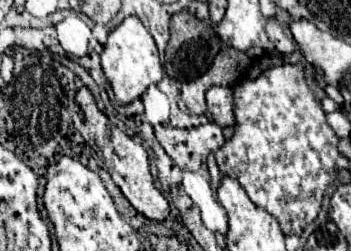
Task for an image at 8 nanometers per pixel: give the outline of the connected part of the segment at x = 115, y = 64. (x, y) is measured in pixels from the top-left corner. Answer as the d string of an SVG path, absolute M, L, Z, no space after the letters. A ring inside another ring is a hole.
M136 16L124 18L120 22L120 26L116 26L108 34L104 50L100 54L100 62L102 62L102 70L114 90L118 104L130 104L132 100L140 98L144 94L144 90L152 84L158 84L164 74L154 38L150 36L150 32L144 28L140 18L136 18Z

